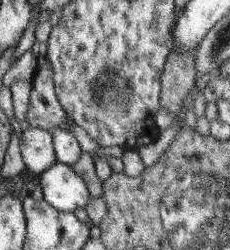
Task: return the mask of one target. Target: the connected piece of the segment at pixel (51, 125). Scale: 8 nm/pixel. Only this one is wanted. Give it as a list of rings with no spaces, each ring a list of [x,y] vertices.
[[[48,61],[39,66],[30,92],[26,120],[29,127],[52,132],[53,129],[71,131],[73,120],[63,111],[54,86],[54,71]]]

